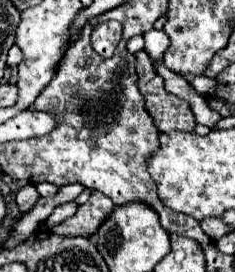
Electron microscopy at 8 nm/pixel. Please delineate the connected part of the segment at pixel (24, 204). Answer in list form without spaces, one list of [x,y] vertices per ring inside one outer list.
[[[25,185],[25,187],[21,187],[19,191],[17,191],[17,205],[19,205],[19,209],[25,213],[25,211],[29,211],[35,203],[37,203],[37,199],[39,199],[39,193],[37,193],[37,189],[35,189],[35,185]]]

